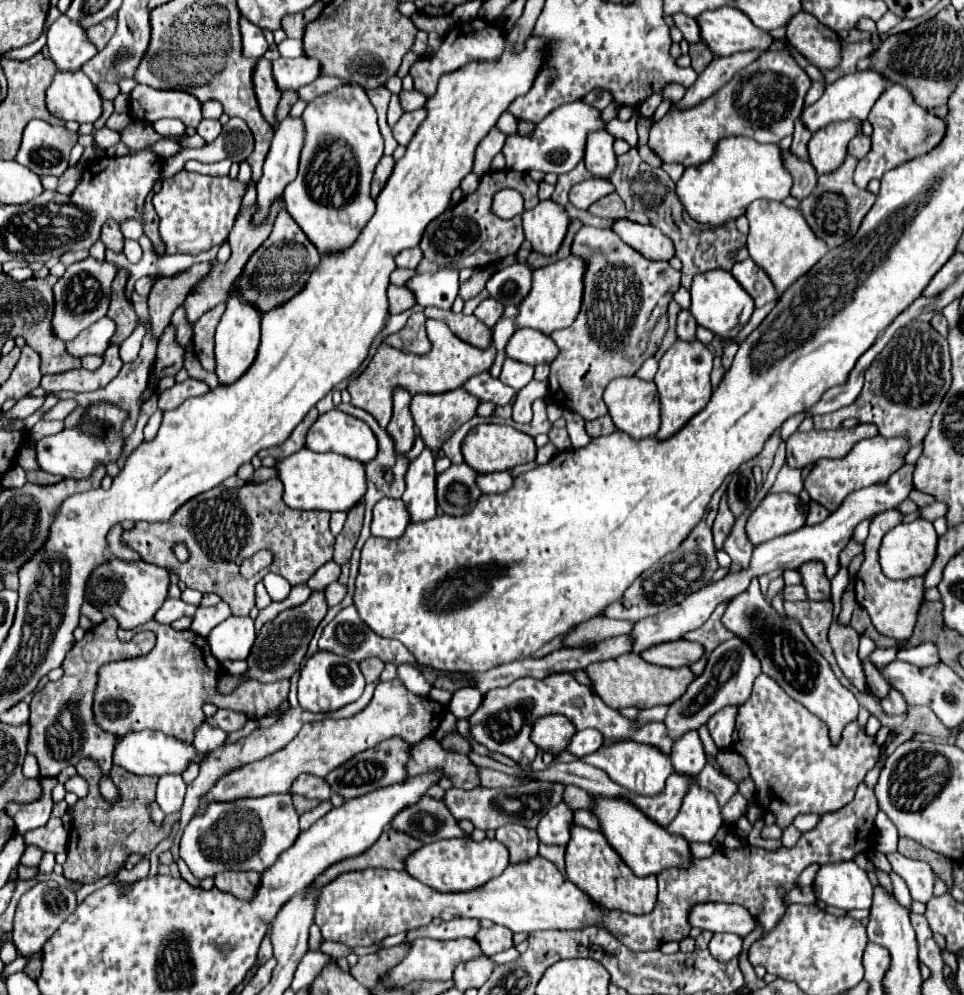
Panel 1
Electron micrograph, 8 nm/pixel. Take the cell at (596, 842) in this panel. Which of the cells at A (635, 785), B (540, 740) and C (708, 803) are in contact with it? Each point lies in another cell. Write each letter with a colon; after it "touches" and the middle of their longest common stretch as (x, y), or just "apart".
A: apart
B: apart
C: apart

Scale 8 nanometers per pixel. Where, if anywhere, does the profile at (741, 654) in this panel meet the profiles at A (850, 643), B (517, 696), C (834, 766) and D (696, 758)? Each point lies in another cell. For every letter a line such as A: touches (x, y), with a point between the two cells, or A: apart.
A: apart
B: touches (667, 732)
C: touches (751, 690)
D: touches (685, 734)

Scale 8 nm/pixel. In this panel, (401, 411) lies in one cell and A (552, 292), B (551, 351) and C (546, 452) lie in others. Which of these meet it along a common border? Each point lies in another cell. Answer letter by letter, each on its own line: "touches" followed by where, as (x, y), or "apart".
A: apart
B: apart
C: apart

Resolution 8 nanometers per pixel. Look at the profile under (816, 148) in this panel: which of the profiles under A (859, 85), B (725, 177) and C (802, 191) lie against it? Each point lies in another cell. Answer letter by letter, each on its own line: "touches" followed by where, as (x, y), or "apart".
A: touches (838, 121)
B: apart
C: touches (813, 167)

